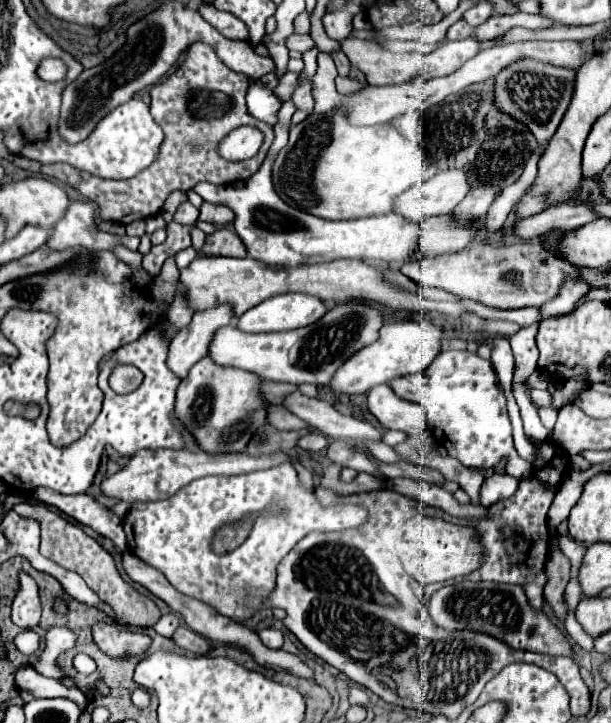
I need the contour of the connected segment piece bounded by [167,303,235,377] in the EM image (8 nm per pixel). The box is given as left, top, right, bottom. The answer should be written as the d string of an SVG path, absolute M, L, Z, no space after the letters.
M231 303L215 305L205 311L197 311L187 327L175 335L175 339L169 345L169 365L171 371L179 373L179 377L185 377L193 363L203 359L209 351L213 335L235 321Z

